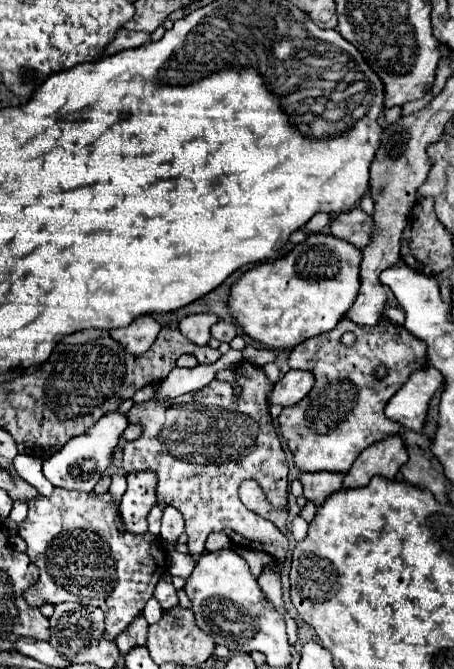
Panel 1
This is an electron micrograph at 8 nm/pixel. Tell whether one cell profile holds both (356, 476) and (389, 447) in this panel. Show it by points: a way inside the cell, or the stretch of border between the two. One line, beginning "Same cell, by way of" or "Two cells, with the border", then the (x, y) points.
Same cell, by way of (381, 464)

